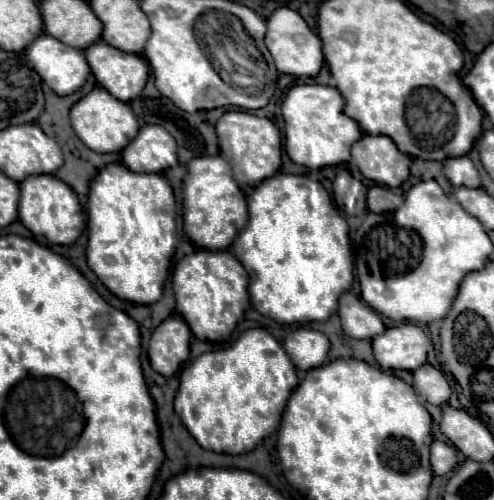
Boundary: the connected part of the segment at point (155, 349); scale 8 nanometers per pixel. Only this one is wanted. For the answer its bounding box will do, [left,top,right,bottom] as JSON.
[148,316,192,376]

